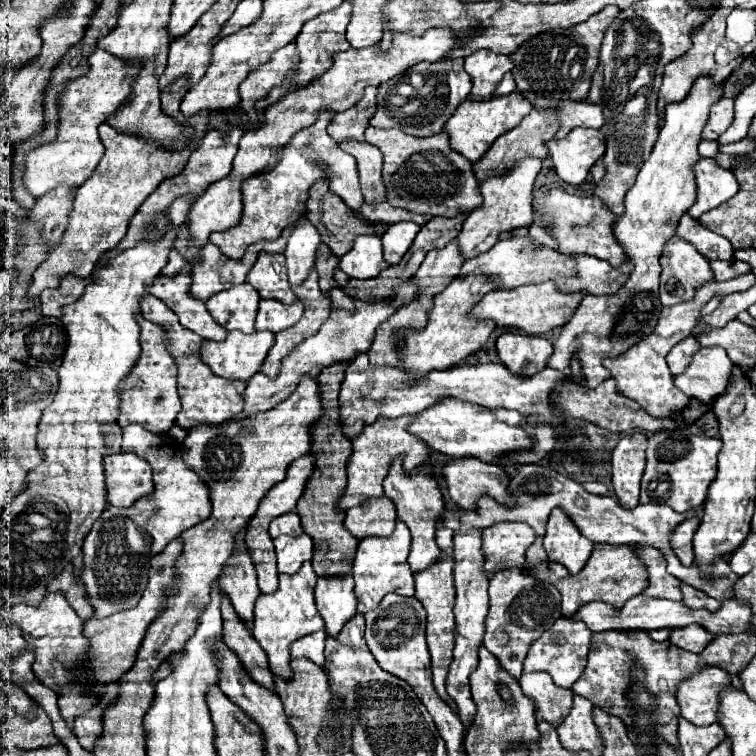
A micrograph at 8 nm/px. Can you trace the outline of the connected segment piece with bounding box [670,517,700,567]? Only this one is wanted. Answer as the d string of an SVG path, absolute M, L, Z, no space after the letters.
M686 519L680 525L676 525L676 529L670 535L670 547L674 551L674 555L680 559L682 565L692 565L694 555L692 555L692 535L696 531L696 527L700 525L700 519Z

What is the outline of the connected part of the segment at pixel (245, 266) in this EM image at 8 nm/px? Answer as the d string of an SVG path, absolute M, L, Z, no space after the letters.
M288 227L276 241L254 243L250 249L246 249L246 253L240 261L232 261L232 259L224 257L212 243L208 243L202 251L200 267L196 267L196 271L192 271L190 295L196 299L208 299L218 291L224 291L228 287L244 283L248 271L256 263L258 253L260 251L282 253L290 231L292 231L292 227Z

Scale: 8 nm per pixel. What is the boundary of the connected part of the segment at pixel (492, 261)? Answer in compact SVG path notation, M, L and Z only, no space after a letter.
M526 235L526 237L510 237L506 241L498 241L486 253L480 253L474 259L466 259L458 277L464 279L464 277L468 277L474 271L480 271L498 289L516 289L516 287L528 285L528 283L554 281L560 291L568 291L568 293L576 293L576 291L584 291L584 293L614 293L628 279L632 267L624 263L624 265L620 265L616 269L616 267L610 267L606 261L600 261L596 257L562 255L556 249L540 245L530 235Z

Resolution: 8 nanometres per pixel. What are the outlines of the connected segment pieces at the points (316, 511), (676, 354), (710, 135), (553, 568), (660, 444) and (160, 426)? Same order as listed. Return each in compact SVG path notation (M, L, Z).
M336 363L332 367L326 367L318 381L320 381L320 397L324 401L324 415L312 429L312 453L316 455L316 467L312 477L306 483L304 495L298 501L298 515L302 519L304 533L308 533L314 541L314 557L312 567L318 577L344 577L352 571L352 561L356 555L358 539L350 535L344 527L344 511L340 511L338 501L346 489L348 481L348 459L352 455L352 443L344 437L342 425L340 425L340 405L338 405L338 391L340 383L344 381L346 363Z
M686 337L686 339L682 339L680 343L676 343L676 345L670 349L670 353L666 355L666 363L668 363L670 371L672 371L674 375L680 373L680 371L688 365L690 357L694 355L694 351L698 351L698 349L700 349L700 345L696 343L694 337Z
M722 97L710 107L710 115L704 125L702 139L718 139L718 135L732 123L732 119L734 119L734 101Z
M596 545L594 551L592 551L592 557L588 559L588 563L576 575L570 575L564 565L552 563L552 561L532 565L524 571L528 575L534 575L540 581L552 583L560 591L560 595L562 595L562 617L574 617L576 611L584 603L590 603L590 601L606 601L612 607L620 609L630 597L642 593L644 587L648 585L648 575L644 571L644 565L636 557L632 545L620 545L620 547Z
M658 431L648 437L646 469L642 477L640 503L668 505L678 513L686 513L704 503L708 485L716 477L716 457L722 449L722 441L714 437L690 435L674 437L670 431Z
M142 315L140 319L140 327L142 327L142 357L138 359L136 367L130 371L130 375L124 379L122 387L120 387L120 417L118 417L118 425L126 427L130 423L138 423L144 429L152 431L154 435L164 435L170 431L170 427L176 421L176 415L180 413L182 405L180 405L180 397L176 391L176 363L172 359L172 355L168 353L168 343L166 343L166 329L160 325L154 325L150 321L146 321Z

